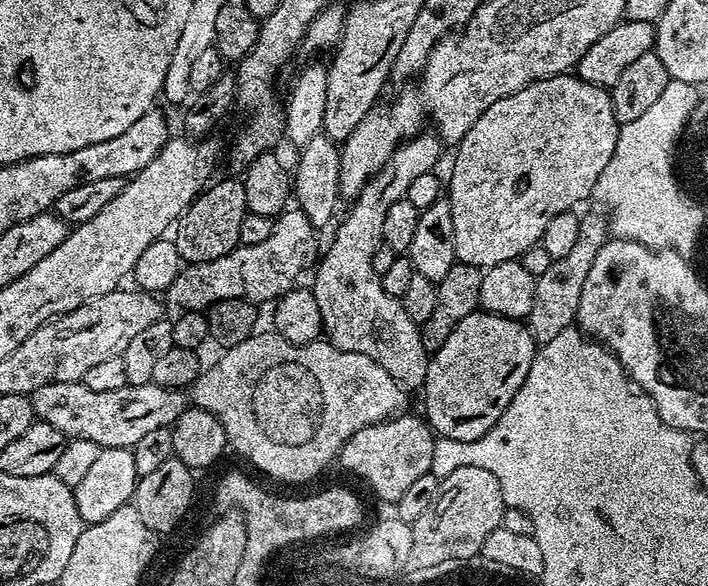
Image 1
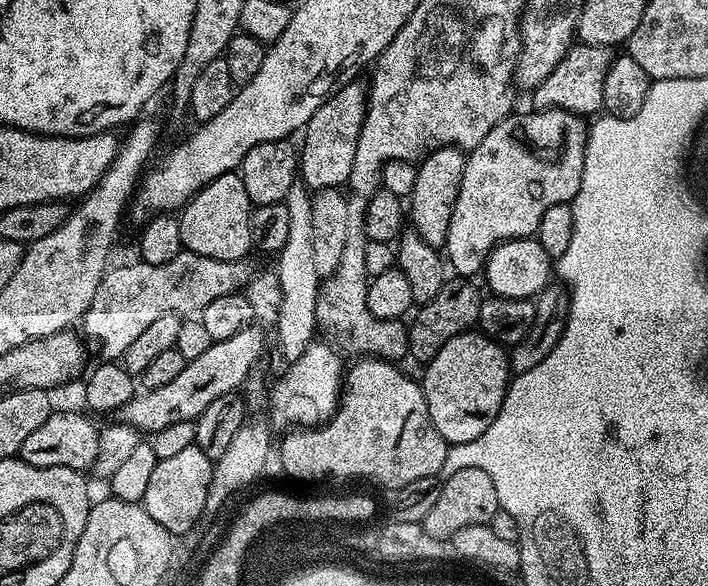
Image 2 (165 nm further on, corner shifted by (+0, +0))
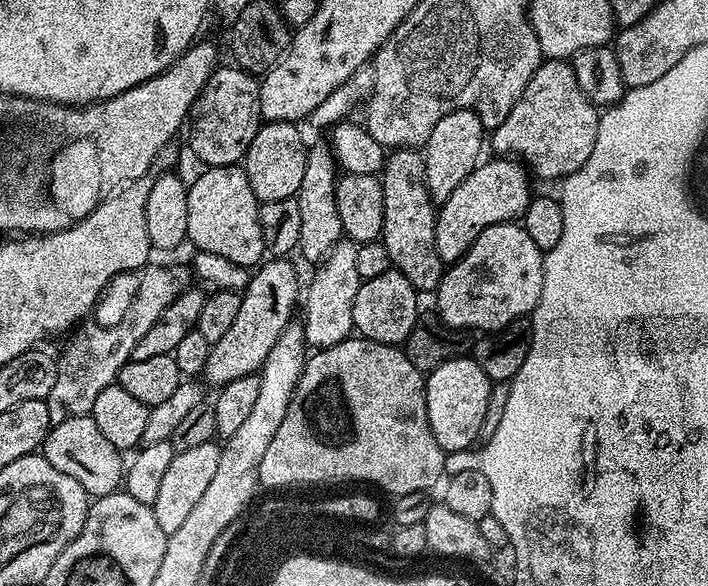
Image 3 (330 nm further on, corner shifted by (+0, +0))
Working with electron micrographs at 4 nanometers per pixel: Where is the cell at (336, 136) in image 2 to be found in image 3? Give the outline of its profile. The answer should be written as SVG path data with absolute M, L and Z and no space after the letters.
M327 143L312 144L306 158L306 174L302 174L302 186L296 191L302 227L298 233L299 255L304 255L312 263L319 265L334 250L334 246L344 236L342 218L338 218L338 206L334 202L336 181L338 179L338 165L332 157L332 149Z

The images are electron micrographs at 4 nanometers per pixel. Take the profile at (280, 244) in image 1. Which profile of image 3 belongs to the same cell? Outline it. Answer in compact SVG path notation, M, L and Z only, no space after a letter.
M172 264L169 268L152 267L145 267L139 273L141 276L136 284L136 297L133 298L128 313L117 324L103 328L100 324L85 323L67 337L68 345L58 352L56 361L58 378L47 399L52 425L66 422L66 418L89 415L94 406L94 398L98 398L106 386L116 383L116 375L120 373L121 366L132 359L138 338L142 338L142 334L146 334L146 330L158 322L162 310L166 310L166 306L170 306L178 294L190 287L190 272L185 265L184 268L180 264Z

